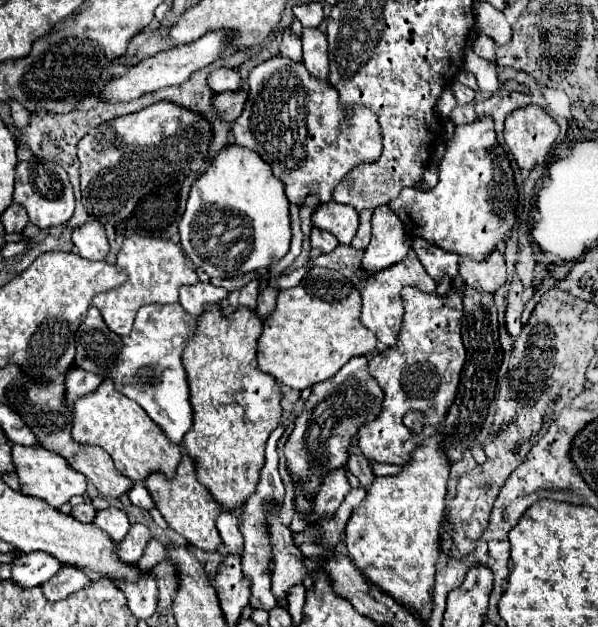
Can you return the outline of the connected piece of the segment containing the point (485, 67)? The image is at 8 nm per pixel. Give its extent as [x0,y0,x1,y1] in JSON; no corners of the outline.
[463,48,500,95]

